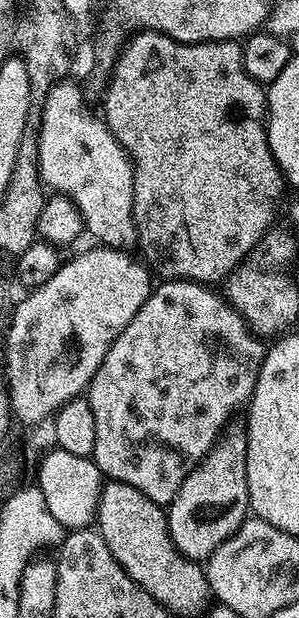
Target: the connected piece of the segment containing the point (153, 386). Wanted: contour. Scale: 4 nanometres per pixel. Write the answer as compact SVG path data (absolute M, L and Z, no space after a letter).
M176 279L166 280L164 283L161 283L161 286L154 288L152 292L150 292L149 298L143 303L143 307L139 307L139 311L135 315L135 319L131 319L131 323L127 323L127 327L120 333L115 339L115 343L111 343L111 347L107 351L107 355L103 359L103 363L99 367L99 371L95 371L95 375L89 381L89 388L87 390L87 400L89 406L91 407L91 415L95 415L95 451L93 452L92 459L96 465L101 468L102 474L108 480L111 481L125 481L131 487L135 487L139 491L143 491L143 495L147 495L147 499L151 499L156 503L156 505L160 505L162 507L168 506L169 502L172 501L173 497L179 491L179 487L183 483L183 479L187 479L187 475L193 469L197 468L198 465L201 464L201 461L207 456L207 454L212 451L214 445L217 444L219 438L226 432L225 424L229 421L229 416L232 415L233 412L236 411L237 408L248 406L249 399L252 397L253 392L255 391L255 383L259 379L259 371L261 370L261 364L263 363L263 359L265 358L267 349L263 344L261 346L262 338L258 336L258 334L254 333L249 322L242 317L239 310L234 309L233 306L229 303L228 300L224 296L221 297L217 293L212 293L210 286L208 284L202 283L200 281L179 281Z

